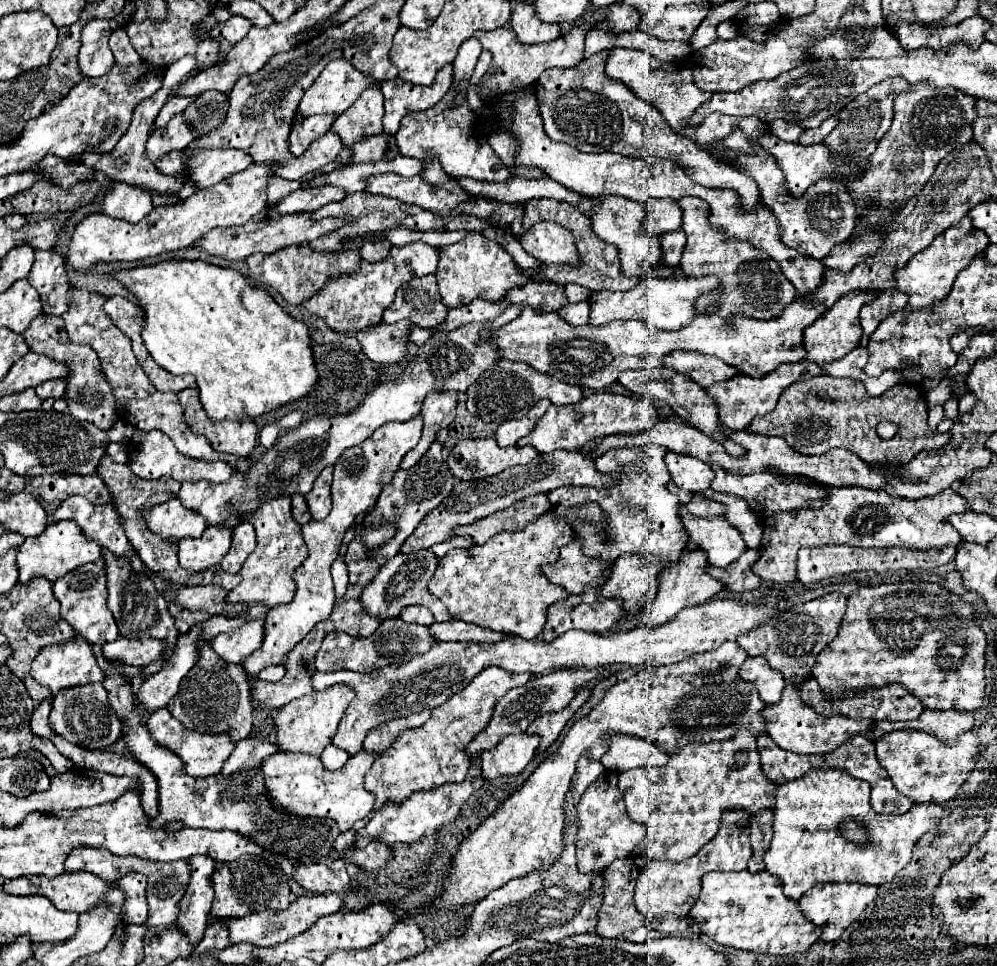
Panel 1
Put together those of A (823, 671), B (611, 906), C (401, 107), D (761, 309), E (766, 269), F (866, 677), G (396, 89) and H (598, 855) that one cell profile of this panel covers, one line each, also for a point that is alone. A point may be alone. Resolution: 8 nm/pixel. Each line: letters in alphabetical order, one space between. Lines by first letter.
A F
B
C G
D E
H

